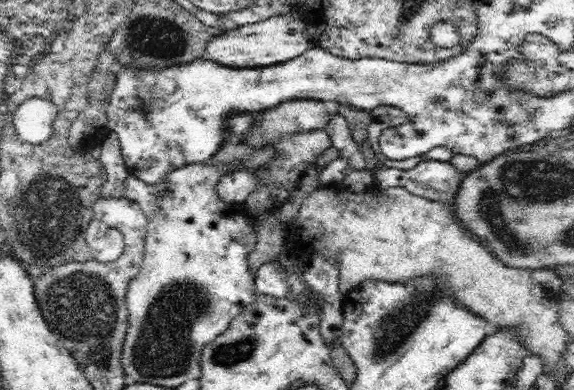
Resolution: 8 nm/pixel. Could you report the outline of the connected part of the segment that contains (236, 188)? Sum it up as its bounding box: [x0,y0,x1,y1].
[216,168,260,204]

